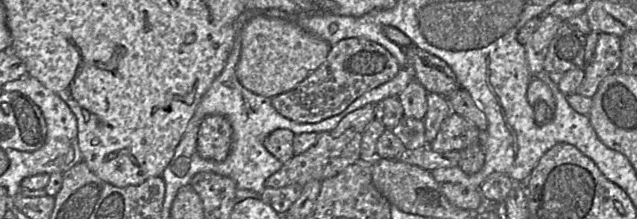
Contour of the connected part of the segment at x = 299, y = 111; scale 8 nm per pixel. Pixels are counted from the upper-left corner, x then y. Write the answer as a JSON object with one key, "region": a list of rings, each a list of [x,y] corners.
{"region":[[[347,38],[331,46],[326,60],[293,89],[271,98],[284,117],[316,123],[343,112],[364,93],[391,81],[401,70],[397,59],[382,45],[364,38]]]}

